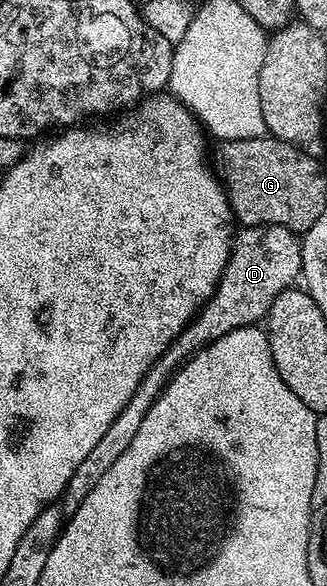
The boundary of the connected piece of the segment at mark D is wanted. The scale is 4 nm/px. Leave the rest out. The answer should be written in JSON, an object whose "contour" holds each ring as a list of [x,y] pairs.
{"contour":[[[252,225],[243,228],[235,236],[234,244],[230,247],[230,258],[220,275],[214,294],[202,304],[194,318],[184,327],[184,331],[180,331],[180,335],[172,339],[160,359],[156,359],[156,363],[148,367],[144,379],[140,379],[140,384],[136,386],[132,399],[124,403],[124,411],[120,411],[116,419],[112,419],[108,431],[104,431],[96,447],[92,447],[91,453],[80,462],[80,467],[72,471],[72,479],[66,484],[66,490],[60,497],[61,508],[67,514],[78,510],[88,491],[92,491],[92,487],[100,483],[104,471],[108,471],[108,467],[112,467],[112,463],[116,463],[116,459],[120,459],[120,455],[128,451],[128,443],[132,443],[140,423],[144,423],[144,415],[148,415],[152,403],[180,366],[216,339],[228,335],[228,331],[236,331],[249,325],[257,326],[267,316],[276,297],[299,280],[301,271],[302,243],[299,234],[290,229],[282,225]]]}

